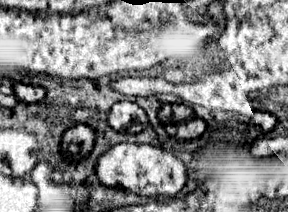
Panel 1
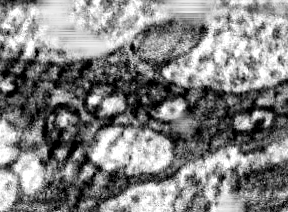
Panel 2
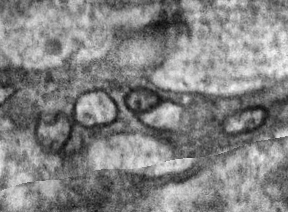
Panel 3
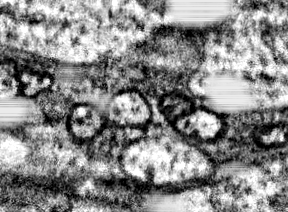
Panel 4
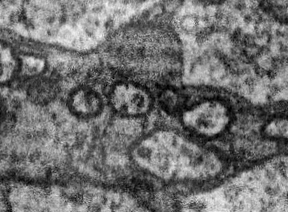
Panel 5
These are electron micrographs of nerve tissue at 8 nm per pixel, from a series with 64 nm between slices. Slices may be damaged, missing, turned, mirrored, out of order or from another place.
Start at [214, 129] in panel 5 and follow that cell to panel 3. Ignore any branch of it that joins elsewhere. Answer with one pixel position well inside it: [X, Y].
[167, 115]

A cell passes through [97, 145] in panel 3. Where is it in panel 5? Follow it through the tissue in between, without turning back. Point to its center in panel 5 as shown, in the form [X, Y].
[174, 157]

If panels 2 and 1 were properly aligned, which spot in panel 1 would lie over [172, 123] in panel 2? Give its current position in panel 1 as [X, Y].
[192, 145]

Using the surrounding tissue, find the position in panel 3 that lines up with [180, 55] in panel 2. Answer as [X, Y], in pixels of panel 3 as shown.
[166, 59]

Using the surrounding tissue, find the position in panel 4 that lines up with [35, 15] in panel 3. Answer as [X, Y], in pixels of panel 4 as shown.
[76, 11]

